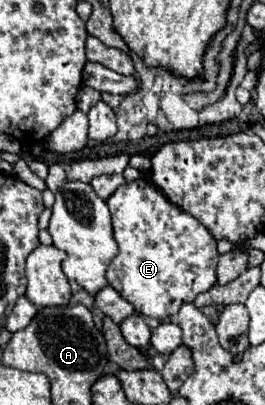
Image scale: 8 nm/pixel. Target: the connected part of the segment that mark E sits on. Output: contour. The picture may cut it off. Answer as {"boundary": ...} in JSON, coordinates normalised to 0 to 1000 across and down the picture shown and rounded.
{"boundary":[[[506,444],[491,454],[453,459],[408,489],[408,514],[423,523],[430,588],[445,598],[453,622],[415,647],[400,686],[445,726],[460,726],[491,751],[506,751],[521,775],[596,785],[596,790],[649,785],[672,775],[694,746],[732,746],[747,726],[792,716],[815,701],[815,652],[823,652],[815,593],[732,533],[642,504],[611,484],[611,474],[589,469],[566,449]]]}

